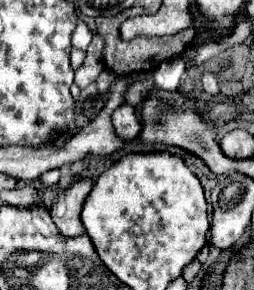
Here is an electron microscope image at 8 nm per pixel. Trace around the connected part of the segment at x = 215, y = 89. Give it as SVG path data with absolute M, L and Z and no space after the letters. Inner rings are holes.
M204 73L202 77L200 77L200 83L202 83L202 89L206 91L206 93L210 93L210 95L220 95L220 87L218 87L218 81L216 81L216 77L212 75L212 73Z

